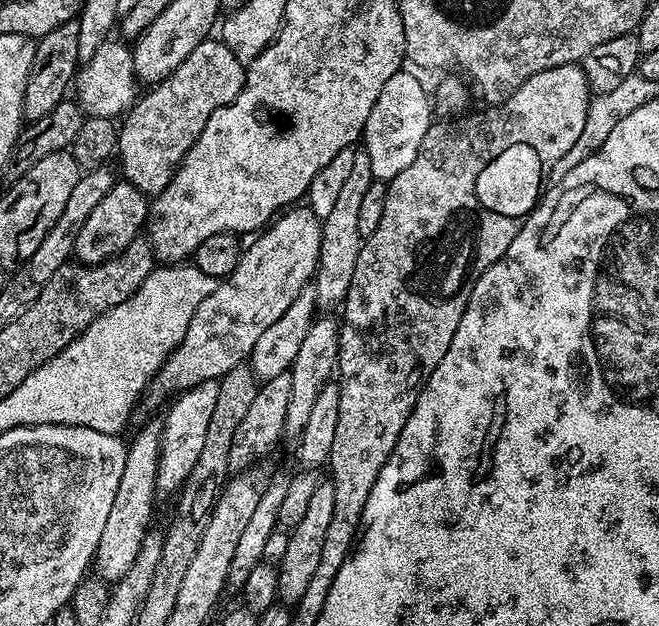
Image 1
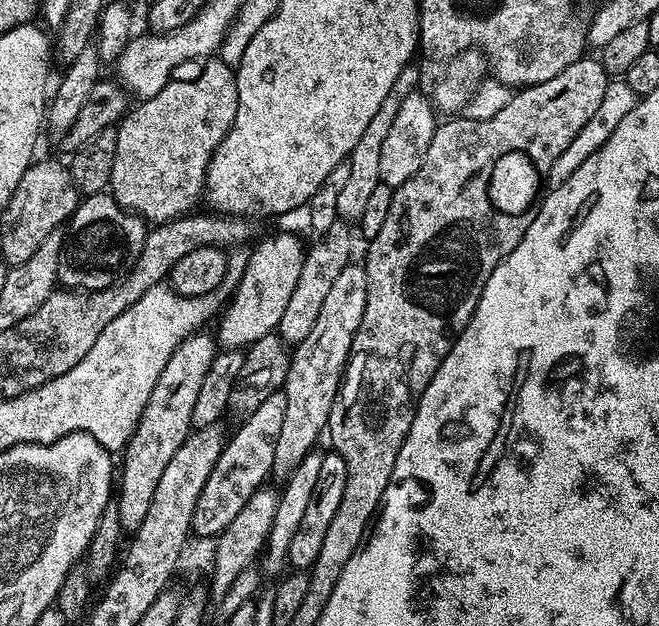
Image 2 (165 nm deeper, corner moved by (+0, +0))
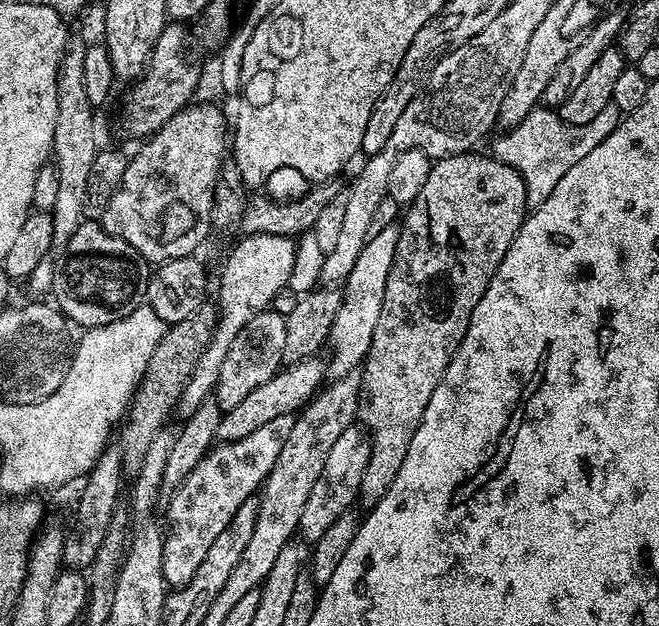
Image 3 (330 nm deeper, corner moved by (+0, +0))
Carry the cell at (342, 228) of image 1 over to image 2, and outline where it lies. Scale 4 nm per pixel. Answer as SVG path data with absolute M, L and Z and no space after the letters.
M412 62L402 69L398 78L394 78L394 86L390 86L390 94L386 94L386 98L382 98L382 106L378 106L374 118L370 118L370 122L366 126L366 134L362 134L362 138L358 138L358 146L354 146L354 150L347 158L346 163L350 166L350 178L343 188L342 194L338 194L338 217L354 222L359 219L362 210L366 210L366 202L370 199L370 193L373 192L374 186L381 183L378 165L382 158L382 142L386 138L386 134L390 134L390 128L394 126L398 108L402 106L402 102L411 92L417 91L419 83L420 68Z

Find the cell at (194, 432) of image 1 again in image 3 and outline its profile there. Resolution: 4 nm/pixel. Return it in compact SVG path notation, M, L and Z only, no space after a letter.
M275 310L262 311L250 318L246 326L242 326L238 338L234 338L234 346L230 346L230 351L222 362L222 370L218 370L214 399L221 413L234 410L234 406L238 406L238 402L242 402L246 394L258 390L262 382L270 382L270 378L274 378L274 374L280 371L284 364L285 344L284 317L278 315Z

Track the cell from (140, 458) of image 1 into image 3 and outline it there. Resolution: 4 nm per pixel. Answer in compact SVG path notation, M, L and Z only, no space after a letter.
M256 234L254 236L241 235L240 241L232 248L232 253L224 260L224 269L220 272L220 300L218 299L218 315L216 328L212 331L206 350L202 358L194 366L186 386L182 390L174 409L177 417L183 418L194 414L204 400L215 393L218 382L218 370L222 370L222 362L234 346L234 338L260 312L271 305L278 293L289 287L288 279L296 268L296 244L291 236L278 234Z

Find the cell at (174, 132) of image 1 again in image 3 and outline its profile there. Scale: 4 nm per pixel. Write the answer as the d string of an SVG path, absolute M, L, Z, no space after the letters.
M192 102L187 107L181 109L180 112L174 114L164 126L158 129L152 136L145 139L139 146L141 148L136 153L131 153L128 165L126 166L126 174L122 174L122 182L118 186L114 198L110 198L110 206L106 206L102 217L104 228L110 234L114 234L126 242L130 242L130 246L134 246L134 250L138 250L138 254L142 254L142 258L152 266L159 266L165 264L167 260L186 258L187 256L199 253L200 243L207 238L208 230L212 228L212 207L216 204L216 185L221 181L222 169L226 164L226 161L224 161L224 156L226 160L226 132L224 136L223 114L212 104Z

